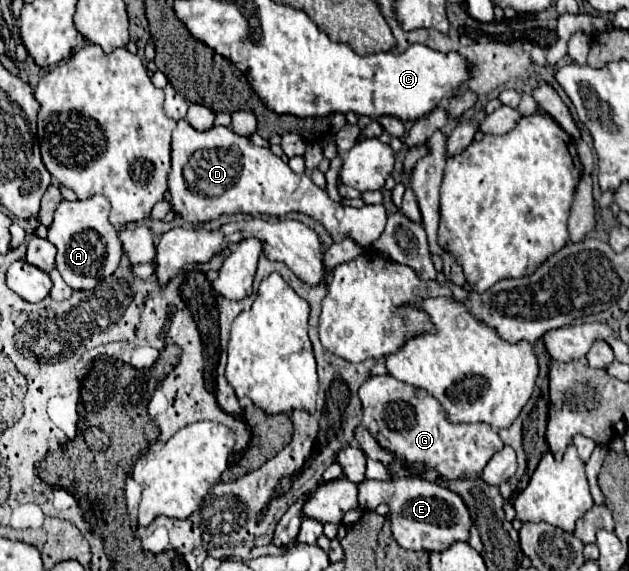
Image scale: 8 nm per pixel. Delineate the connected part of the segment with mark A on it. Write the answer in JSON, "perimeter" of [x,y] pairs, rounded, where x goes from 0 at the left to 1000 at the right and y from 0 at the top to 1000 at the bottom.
{"perimeter":[[[149,342],[137,352],[99,352],[86,370],[76,422],[92,436],[89,471],[114,506],[149,506],[162,489],[178,482],[191,461],[194,429],[184,401],[172,391],[172,377],[175,352],[162,342]]]}

